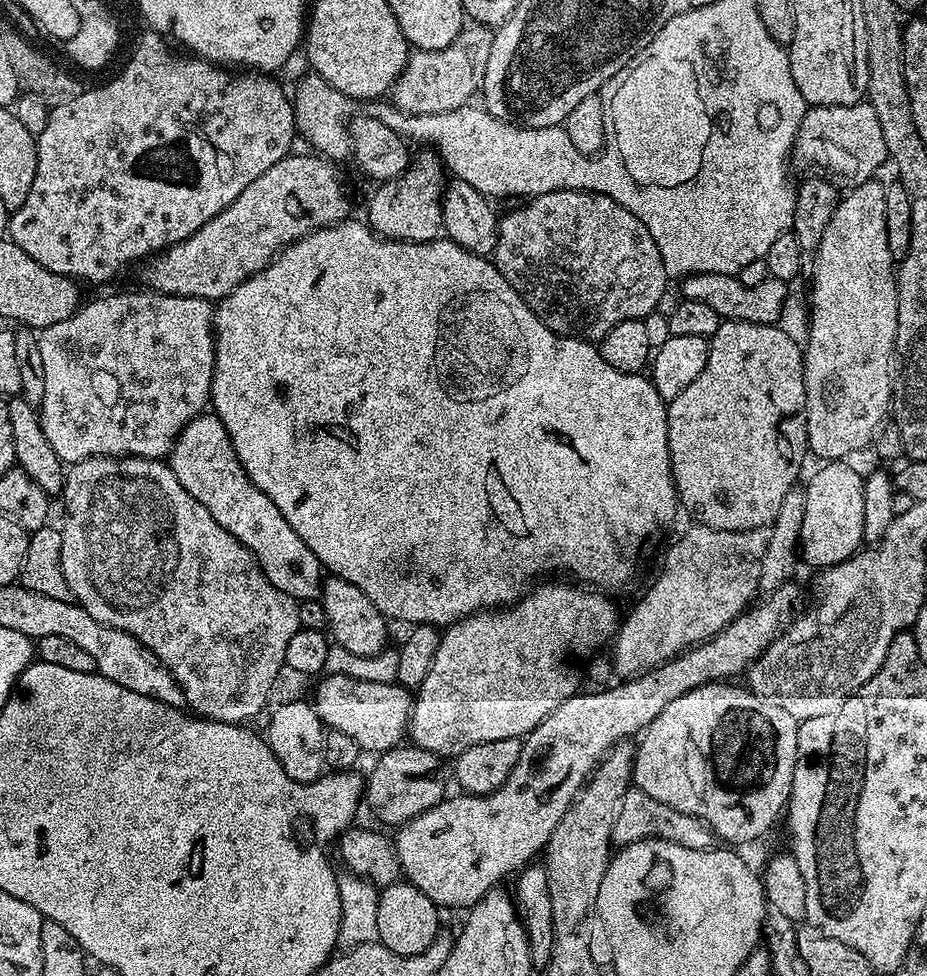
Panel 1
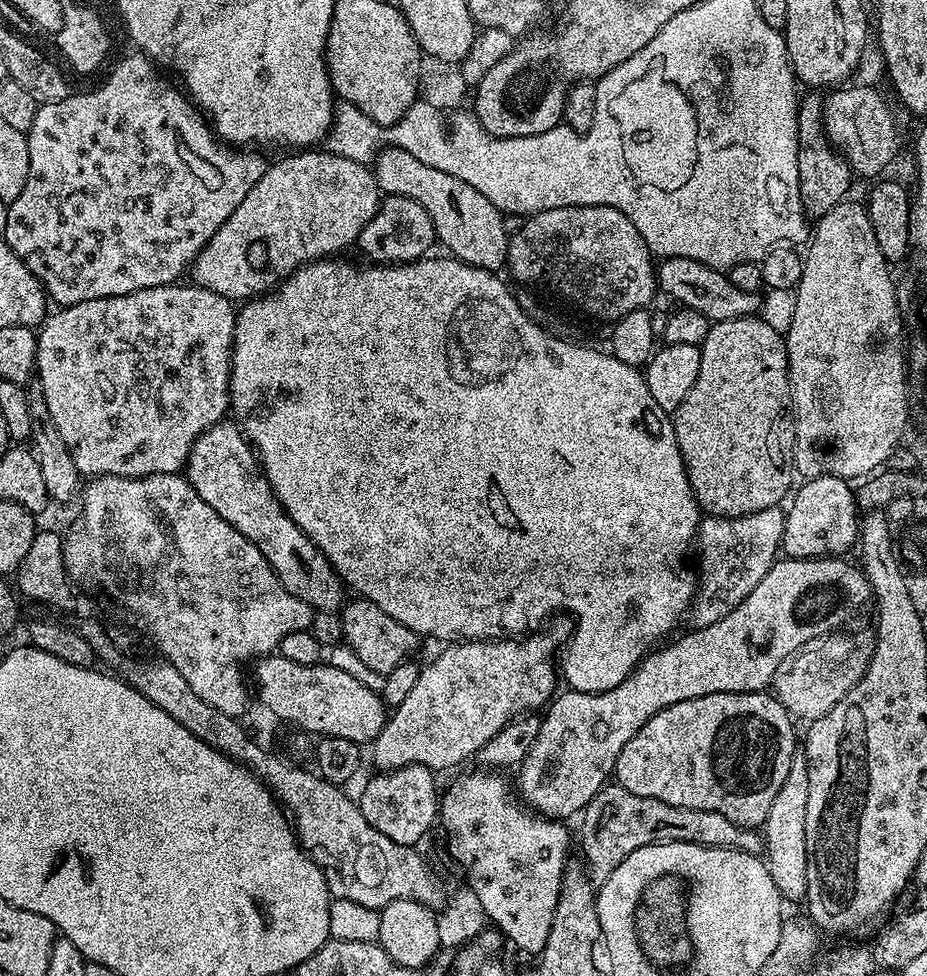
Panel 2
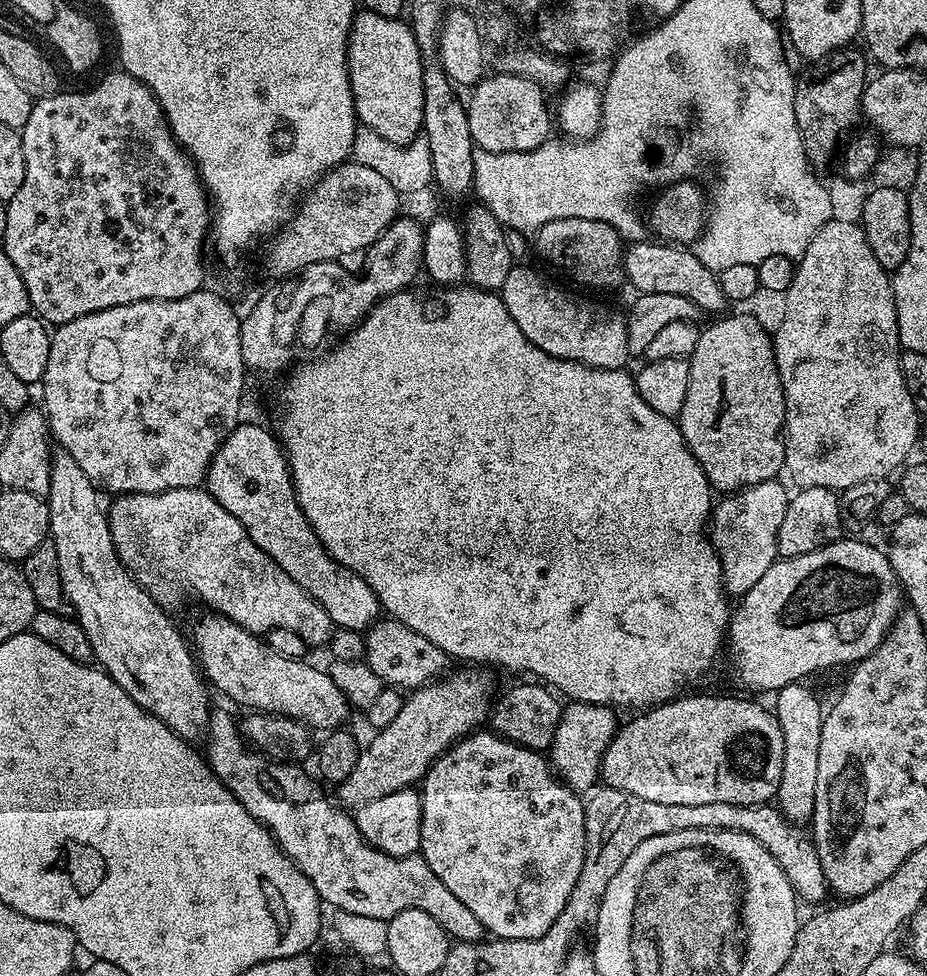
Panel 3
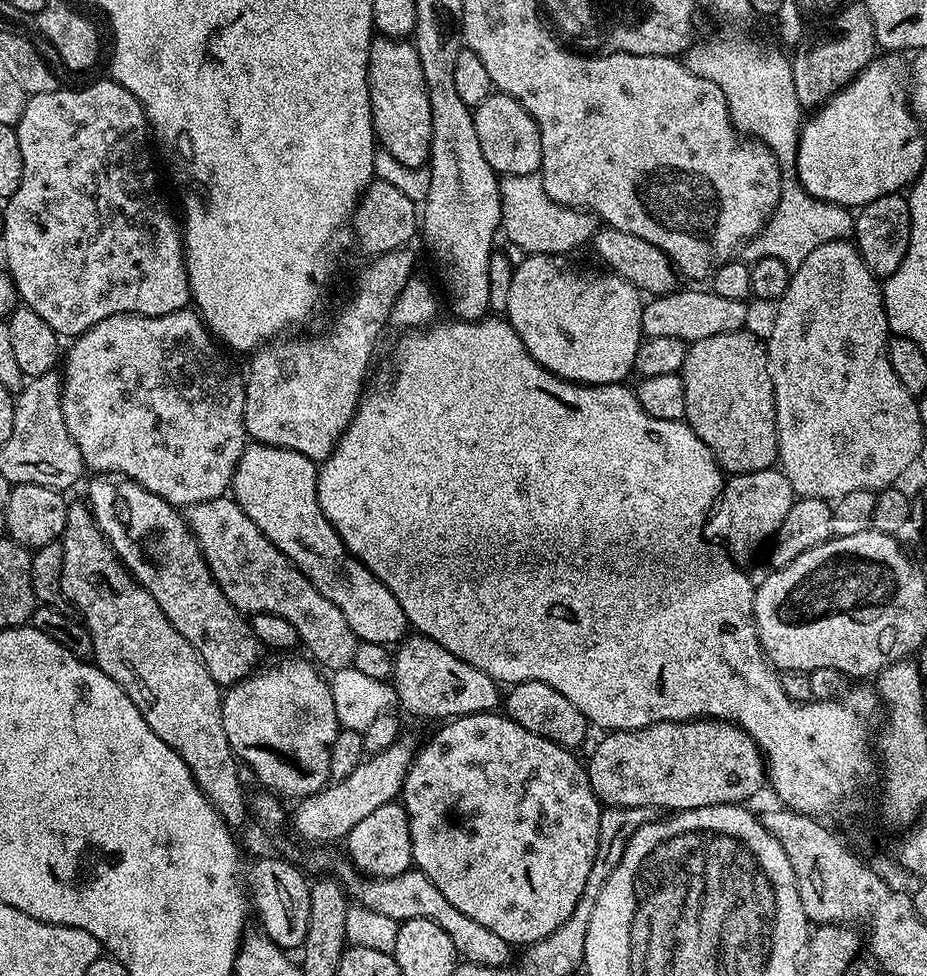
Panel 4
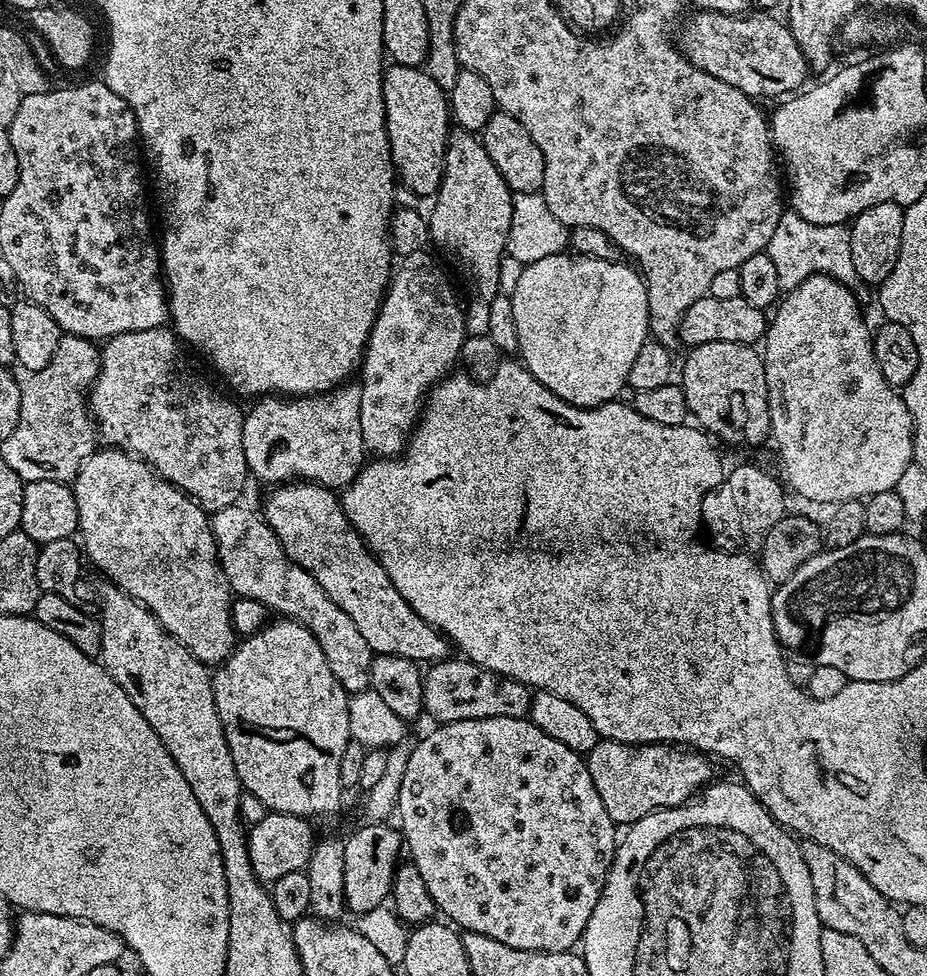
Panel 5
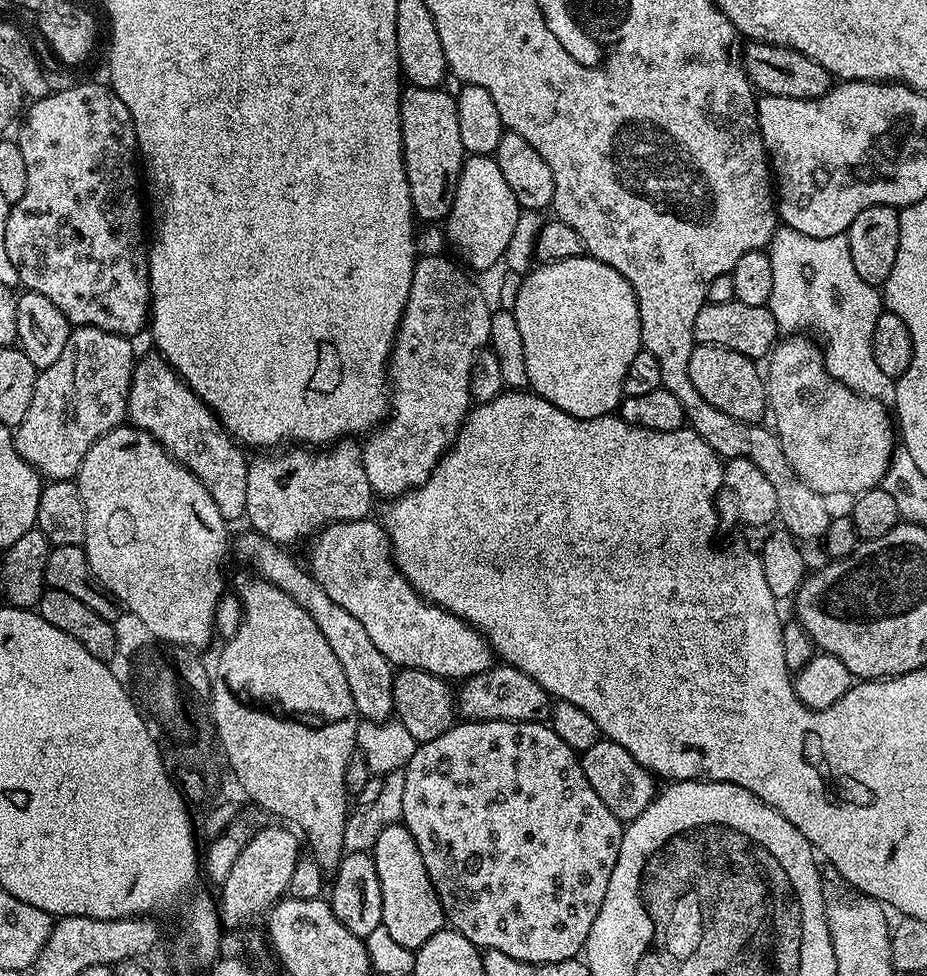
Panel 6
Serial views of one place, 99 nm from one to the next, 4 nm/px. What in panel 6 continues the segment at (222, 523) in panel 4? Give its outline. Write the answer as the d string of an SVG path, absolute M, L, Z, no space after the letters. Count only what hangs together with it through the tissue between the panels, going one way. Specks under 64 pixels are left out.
M245 530L240 537L234 540L234 556L246 563L252 564L251 571L262 579L268 580L274 586L286 590L314 622L318 622L318 630L322 630L322 635L326 642L330 642L330 650L338 654L338 663L342 666L342 674L346 674L346 683L350 685L350 694L354 694L354 706L357 712L365 720L386 720L393 715L392 710L392 678L394 675L393 665L388 659L370 642L370 634L362 630L362 622L358 618L353 618L347 610L342 610L338 602L330 599L330 594L318 586L318 582L312 577L311 572L303 563L292 560L291 551L285 550L281 545L267 540L262 534Z

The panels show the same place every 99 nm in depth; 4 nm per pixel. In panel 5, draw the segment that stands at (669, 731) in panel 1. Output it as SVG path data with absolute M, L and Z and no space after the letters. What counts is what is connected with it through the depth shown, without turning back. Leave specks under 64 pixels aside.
M600 738L594 750L587 752L586 759L590 778L594 778L594 790L598 790L606 814L610 814L618 826L637 824L648 813L661 808L679 808L681 804L689 803L713 779L713 761L705 753L675 744L623 744Z

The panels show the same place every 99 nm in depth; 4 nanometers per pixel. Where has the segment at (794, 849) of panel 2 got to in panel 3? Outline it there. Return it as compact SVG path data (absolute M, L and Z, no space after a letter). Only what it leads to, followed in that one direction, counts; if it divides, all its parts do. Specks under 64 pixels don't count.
M804 682L788 684L774 696L774 715L784 739L782 778L778 782L774 800L780 813L790 822L811 821L814 798L818 794L818 742L825 709L820 708L819 698L806 685Z

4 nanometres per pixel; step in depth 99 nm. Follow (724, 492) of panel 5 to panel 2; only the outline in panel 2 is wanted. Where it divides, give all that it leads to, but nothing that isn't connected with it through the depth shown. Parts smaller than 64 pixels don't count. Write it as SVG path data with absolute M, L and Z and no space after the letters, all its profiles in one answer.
M783 507L758 510L745 516L705 515L696 529L695 551L700 551L698 567L698 587L690 609L691 627L705 628L718 618L726 618L766 578L766 574L776 563L784 538Z

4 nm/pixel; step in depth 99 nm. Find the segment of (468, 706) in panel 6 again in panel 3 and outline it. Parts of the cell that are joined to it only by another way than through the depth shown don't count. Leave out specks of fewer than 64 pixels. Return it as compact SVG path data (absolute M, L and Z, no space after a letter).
M381 618L367 629L364 638L364 660L368 669L380 679L381 685L391 686L397 690L415 690L432 683L433 680L445 675L450 664L445 656L430 638L422 638L410 626L391 618Z

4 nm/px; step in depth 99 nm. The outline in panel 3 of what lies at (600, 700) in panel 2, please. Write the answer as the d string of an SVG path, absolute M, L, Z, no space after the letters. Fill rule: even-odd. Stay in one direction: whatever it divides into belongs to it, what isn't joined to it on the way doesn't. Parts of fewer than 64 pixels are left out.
M841 538L835 540L833 544L822 546L818 550L814 550L810 554L802 554L801 556L785 556L777 559L775 564L770 566L770 570L766 570L766 574L762 574L762 578L758 578L757 584L754 585L744 596L739 597L737 606L731 613L728 621L728 634L726 637L726 660L732 663L732 668L736 671L736 676L748 688L753 688L756 692L769 692L775 694L781 688L788 684L794 684L803 681L804 676L808 676L811 672L820 672L823 668L832 668L835 664L848 664L847 666L855 666L860 661L865 660L880 643L883 642L884 636L891 630L892 624L896 621L896 615L902 610L902 587L899 578L890 562L881 555L877 555L877 545L875 543L867 544L864 540L847 540ZM572 702L561 711L558 730L552 739L550 764L573 792L584 794L597 787L602 758L616 736L618 727L616 716L617 713L606 704Z

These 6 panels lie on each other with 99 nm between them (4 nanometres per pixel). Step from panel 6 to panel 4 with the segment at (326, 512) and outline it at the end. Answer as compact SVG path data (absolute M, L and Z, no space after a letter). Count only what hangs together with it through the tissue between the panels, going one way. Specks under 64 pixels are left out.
M405 246L373 255L369 259L372 261L361 270L352 297L341 306L340 313L332 320L332 329L325 336L317 340L281 339L279 342L269 342L251 353L252 361L248 364L244 382L244 430L255 443L294 450L317 462L324 461L331 454L360 404L372 351L384 332L384 326L386 328L389 325L394 302L398 302L398 294L402 294L406 282L413 279L412 267L416 260L412 257L412 250Z

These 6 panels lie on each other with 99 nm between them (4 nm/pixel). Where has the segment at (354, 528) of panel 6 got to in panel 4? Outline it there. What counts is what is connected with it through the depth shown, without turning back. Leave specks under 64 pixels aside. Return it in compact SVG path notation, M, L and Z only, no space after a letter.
M249 443L243 454L240 455L238 466L232 475L230 495L239 504L240 509L286 554L286 558L307 580L322 594L322 598L330 598L338 610L342 610L342 618L350 622L350 630L355 634L357 641L378 642L385 646L395 646L409 635L410 625L406 614L402 614L402 606L398 606L398 598L374 578L364 563L356 556L350 555L348 548L342 542L338 530L330 526L326 514L322 514L322 506L318 506L318 490L316 489L317 461L306 458L306 454L298 454L294 450L275 448L269 444Z

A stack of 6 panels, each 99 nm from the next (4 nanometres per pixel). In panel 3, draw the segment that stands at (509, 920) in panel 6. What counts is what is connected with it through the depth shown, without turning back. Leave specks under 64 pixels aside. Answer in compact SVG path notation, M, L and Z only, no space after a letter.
M477 730L471 736L466 736L452 747L447 748L432 763L422 781L420 801L422 802L422 834L420 835L419 855L423 856L430 870L438 874L441 882L474 913L474 918L482 922L485 933L501 940L542 938L542 934L546 934L546 930L554 926L558 914L562 914L570 898L570 890L574 890L574 882L578 882L578 874L582 874L582 858L586 854L585 801L553 771L549 757L543 751L510 742L506 737L498 736L491 730Z

